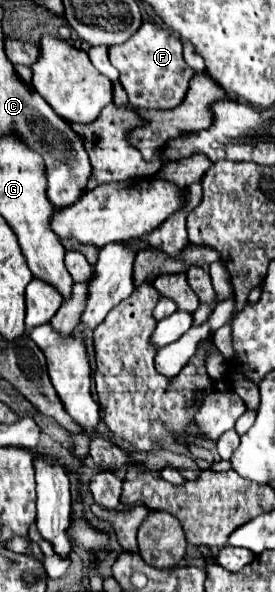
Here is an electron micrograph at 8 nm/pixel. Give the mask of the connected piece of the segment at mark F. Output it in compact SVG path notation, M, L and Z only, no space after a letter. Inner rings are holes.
M143 22L125 44L109 48L109 60L119 70L119 80L129 96L129 104L145 110L169 110L181 104L189 80L195 74L183 60L181 40L169 30L149 22Z

